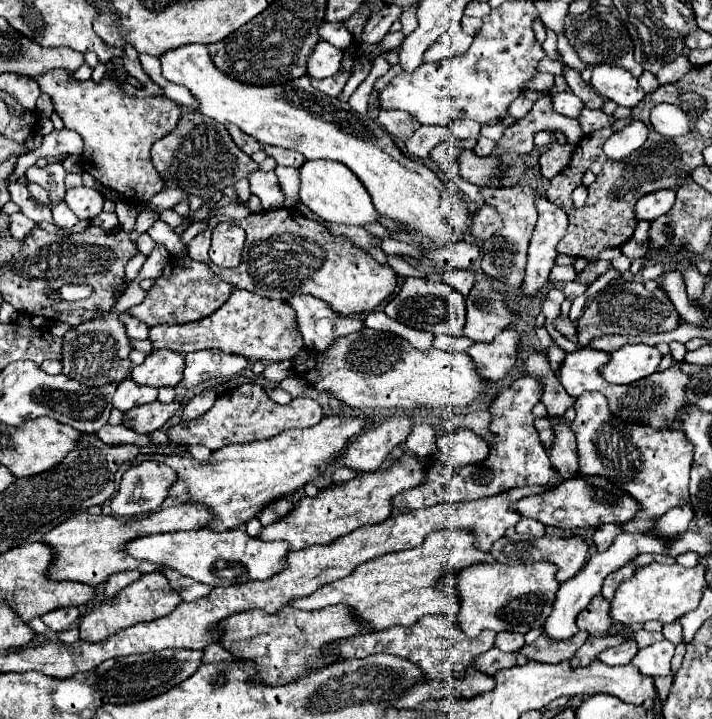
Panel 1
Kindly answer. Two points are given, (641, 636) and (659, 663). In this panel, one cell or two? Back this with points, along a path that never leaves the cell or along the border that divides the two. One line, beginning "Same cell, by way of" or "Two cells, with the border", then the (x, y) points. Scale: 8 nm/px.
Two cells, with the border (639, 649), (650, 647), (655, 643), (665, 640)

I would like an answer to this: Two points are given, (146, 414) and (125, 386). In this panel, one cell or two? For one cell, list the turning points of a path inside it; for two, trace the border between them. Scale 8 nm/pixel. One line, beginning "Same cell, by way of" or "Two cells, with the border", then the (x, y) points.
Two cells, with the border (125, 413), (127, 411), (130, 411), (131, 409), (134, 409), (135, 407), (146, 405), (149, 403), (154, 403), (156, 400), (158, 400)

